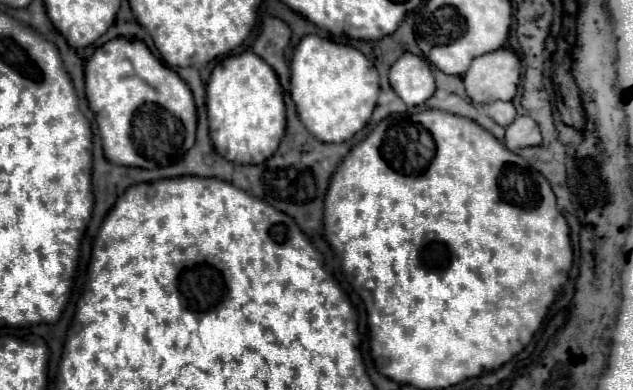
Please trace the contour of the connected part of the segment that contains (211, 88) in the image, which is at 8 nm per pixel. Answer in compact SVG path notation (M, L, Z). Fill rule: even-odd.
M244 51L216 65L206 85L206 107L214 149L238 165L256 165L274 155L286 129L286 105L280 81L256 53Z

